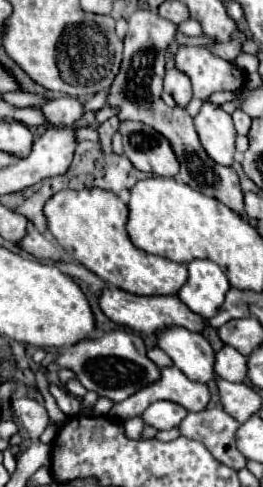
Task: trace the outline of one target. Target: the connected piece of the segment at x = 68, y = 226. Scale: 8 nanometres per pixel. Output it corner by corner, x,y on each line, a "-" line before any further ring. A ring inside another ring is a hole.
90,187
82,191
60,191
44,207
48,229
70,257
96,273
108,285
134,295
176,295
188,279
188,269
164,257
138,249
126,231
128,205
112,191

